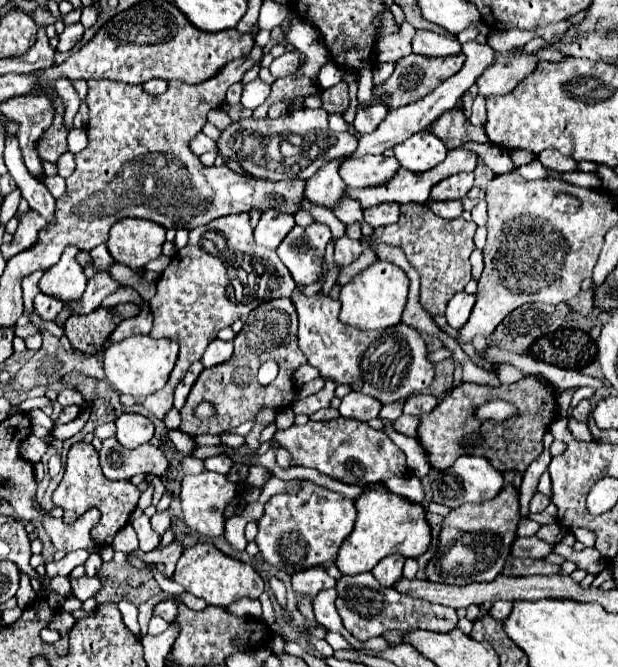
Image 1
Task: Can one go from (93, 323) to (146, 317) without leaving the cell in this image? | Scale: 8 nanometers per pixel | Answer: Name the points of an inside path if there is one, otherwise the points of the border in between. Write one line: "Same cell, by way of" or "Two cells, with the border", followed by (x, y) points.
Two cells, with the border (108, 344), (109, 337), (116, 329), (116, 326), (128, 318), (138, 316), (142, 310)

